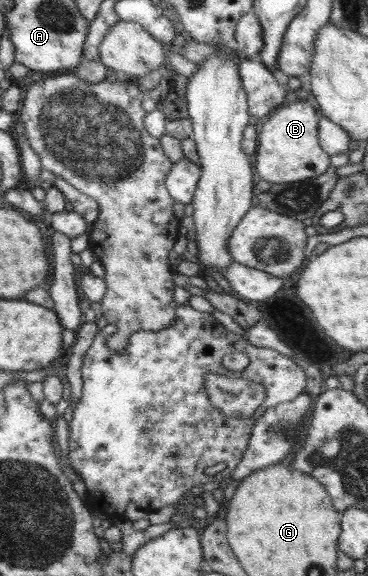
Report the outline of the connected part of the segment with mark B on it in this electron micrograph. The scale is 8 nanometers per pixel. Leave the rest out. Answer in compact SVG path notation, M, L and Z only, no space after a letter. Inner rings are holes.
M308 103L280 105L258 134L256 176L268 183L290 183L322 175L330 167L330 156L318 143L318 116Z

